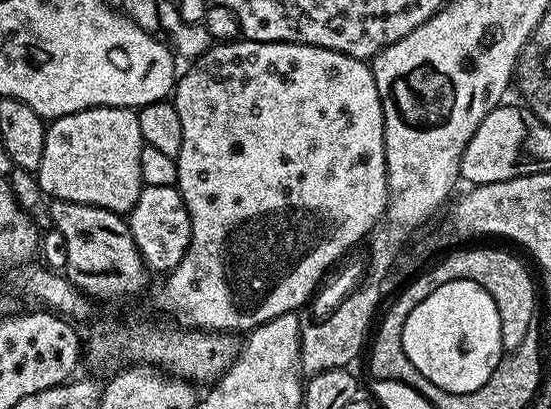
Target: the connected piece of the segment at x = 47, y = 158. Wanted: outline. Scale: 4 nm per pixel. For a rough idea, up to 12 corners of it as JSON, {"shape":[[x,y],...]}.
{"shape":[[127,106],[47,123],[34,175],[49,199],[121,216],[142,180]]}

